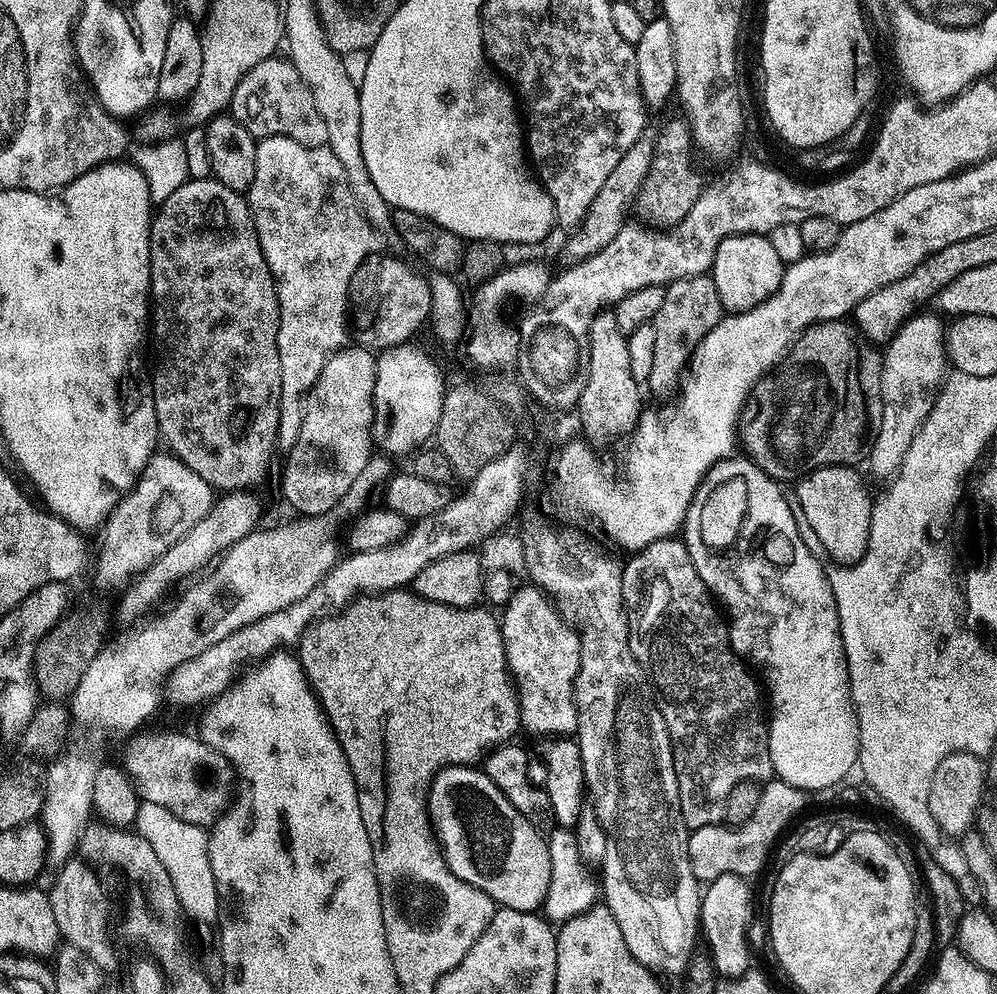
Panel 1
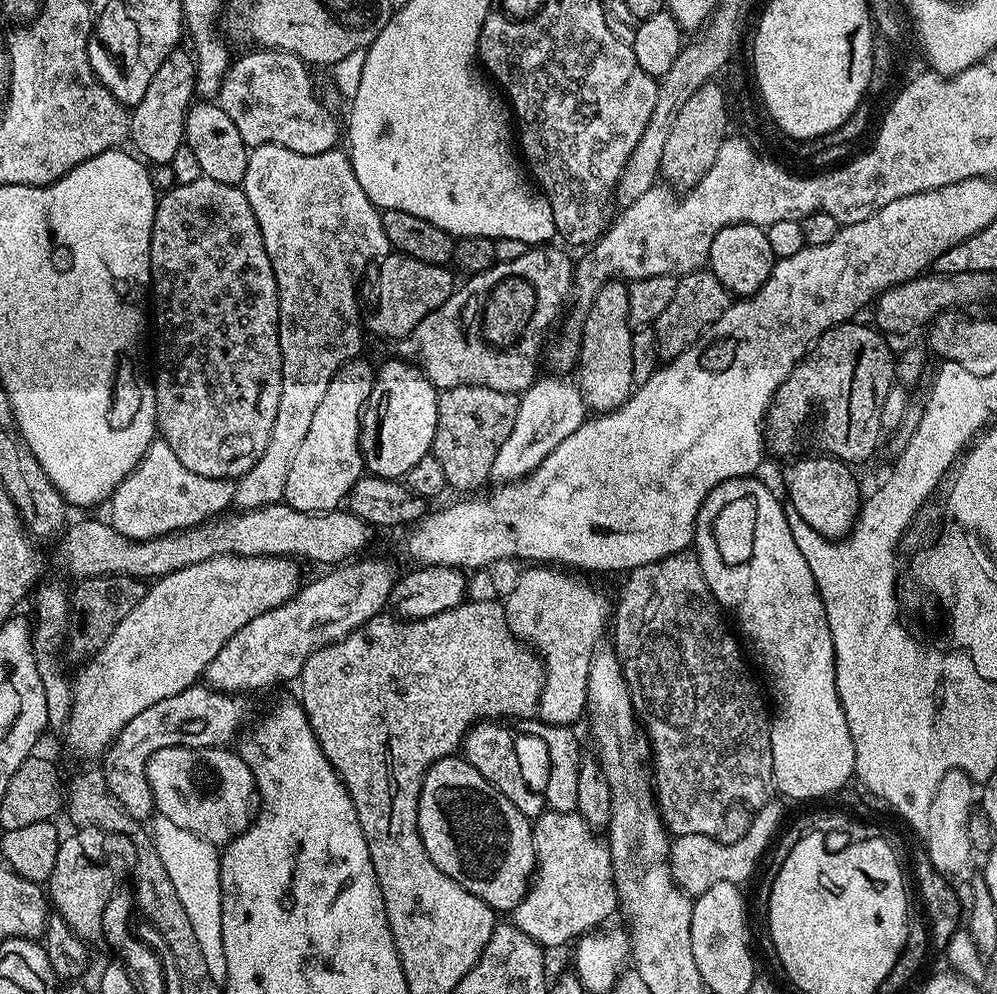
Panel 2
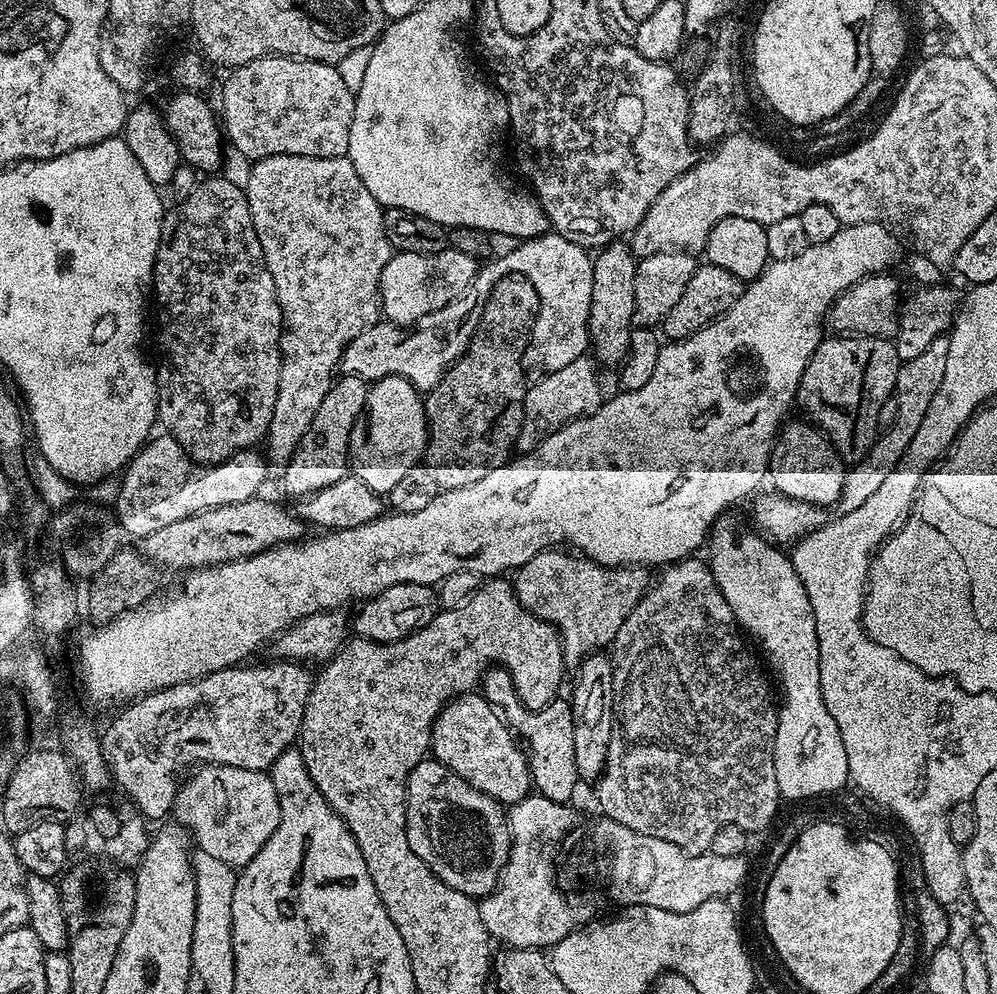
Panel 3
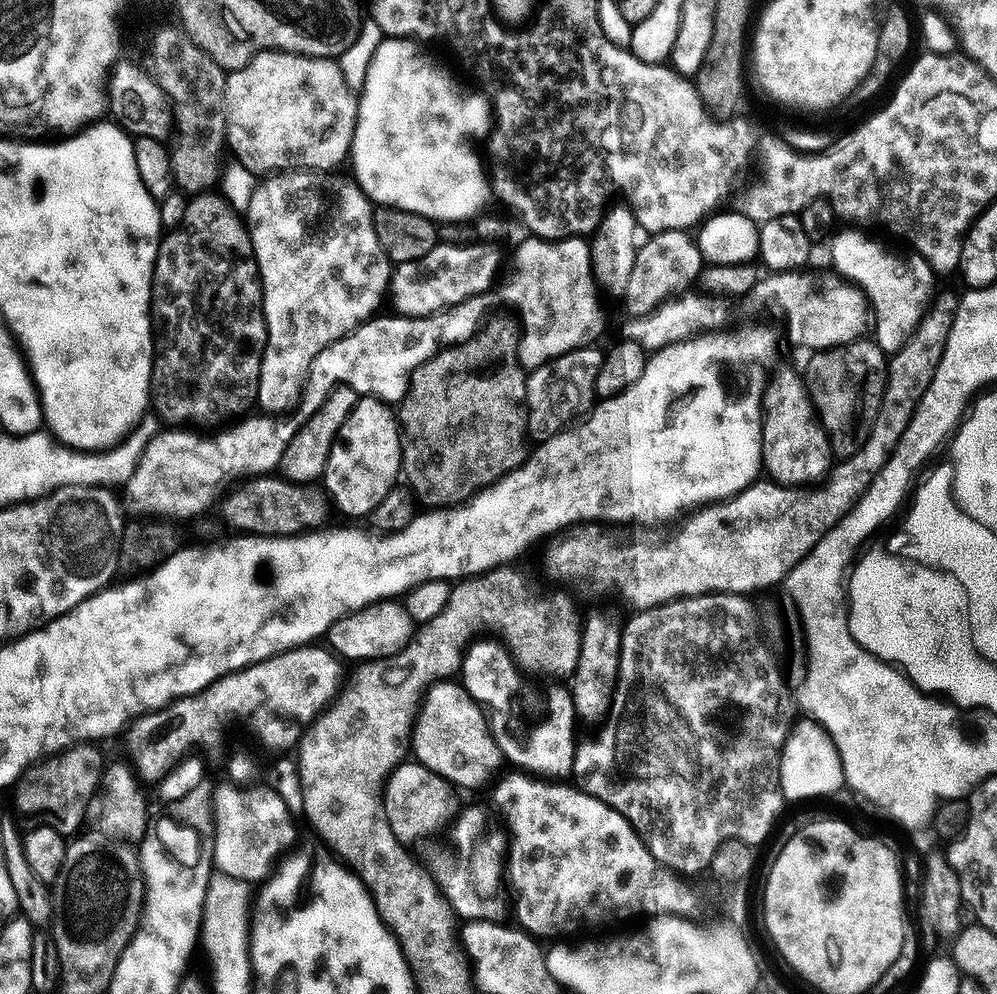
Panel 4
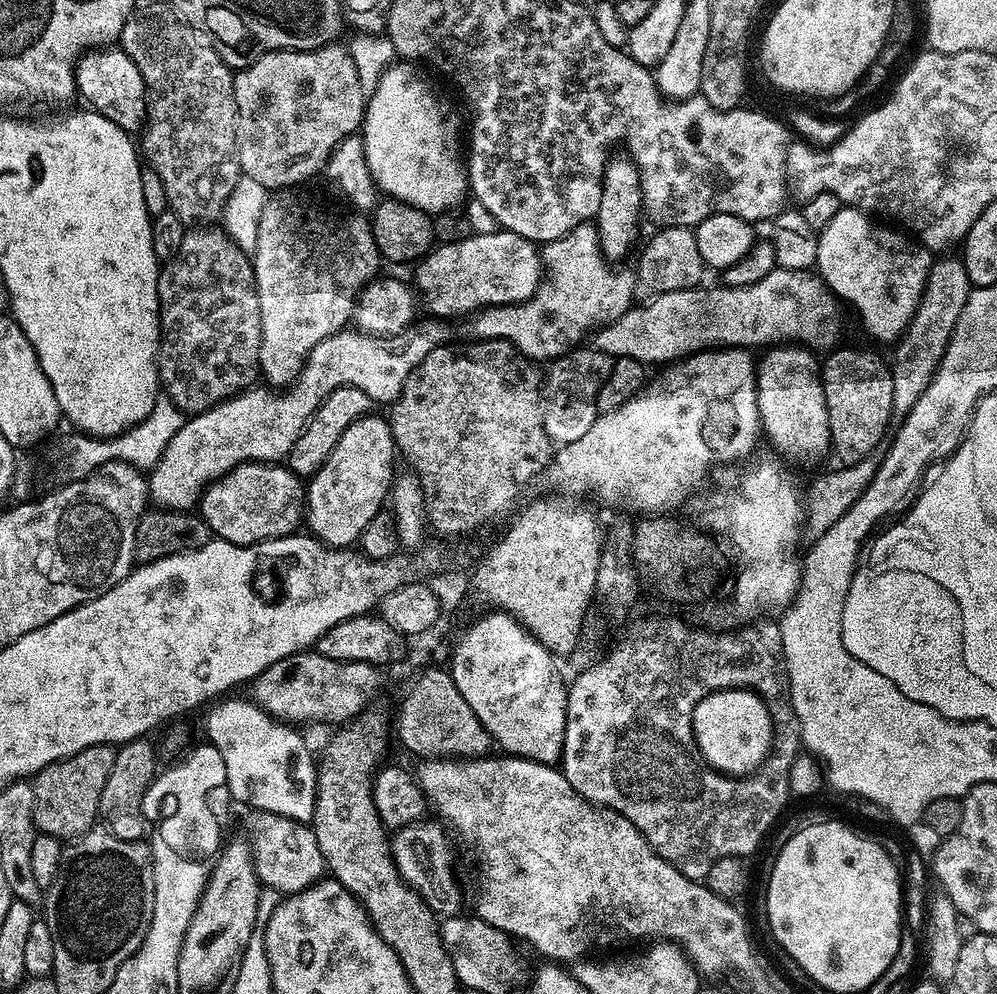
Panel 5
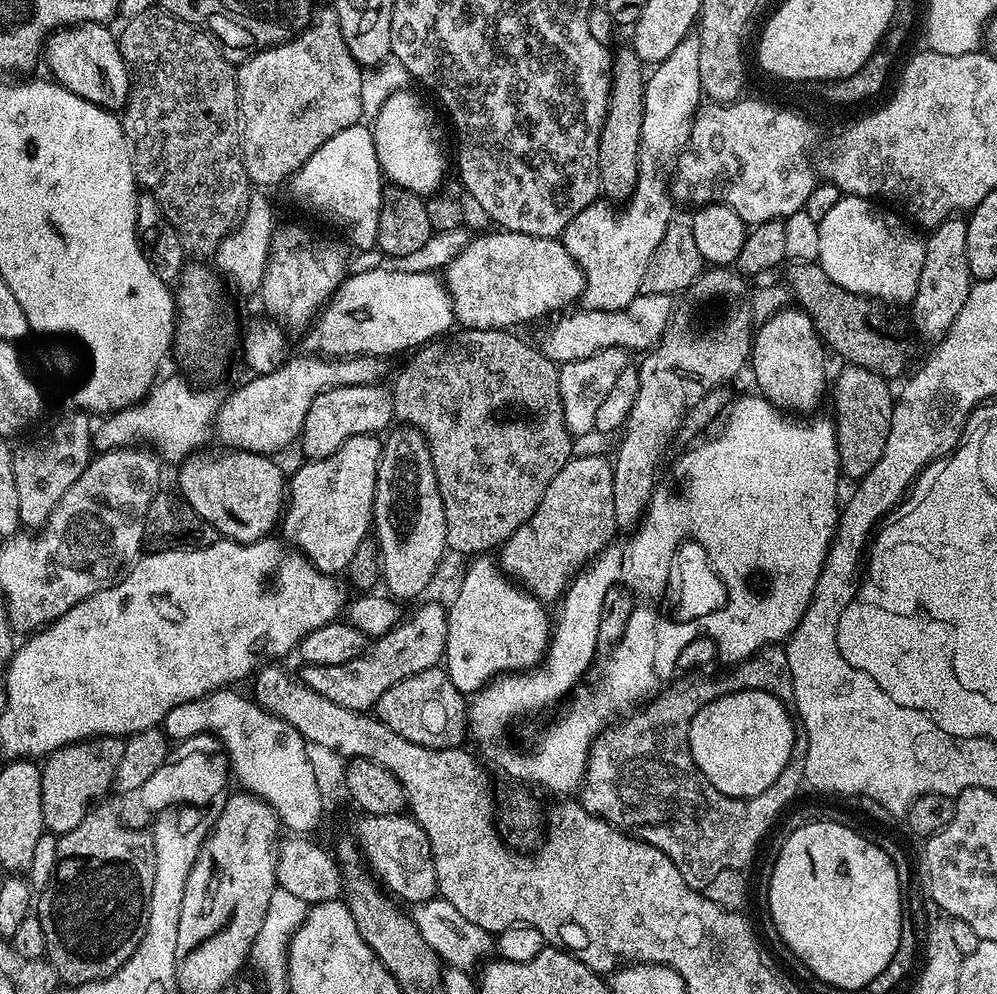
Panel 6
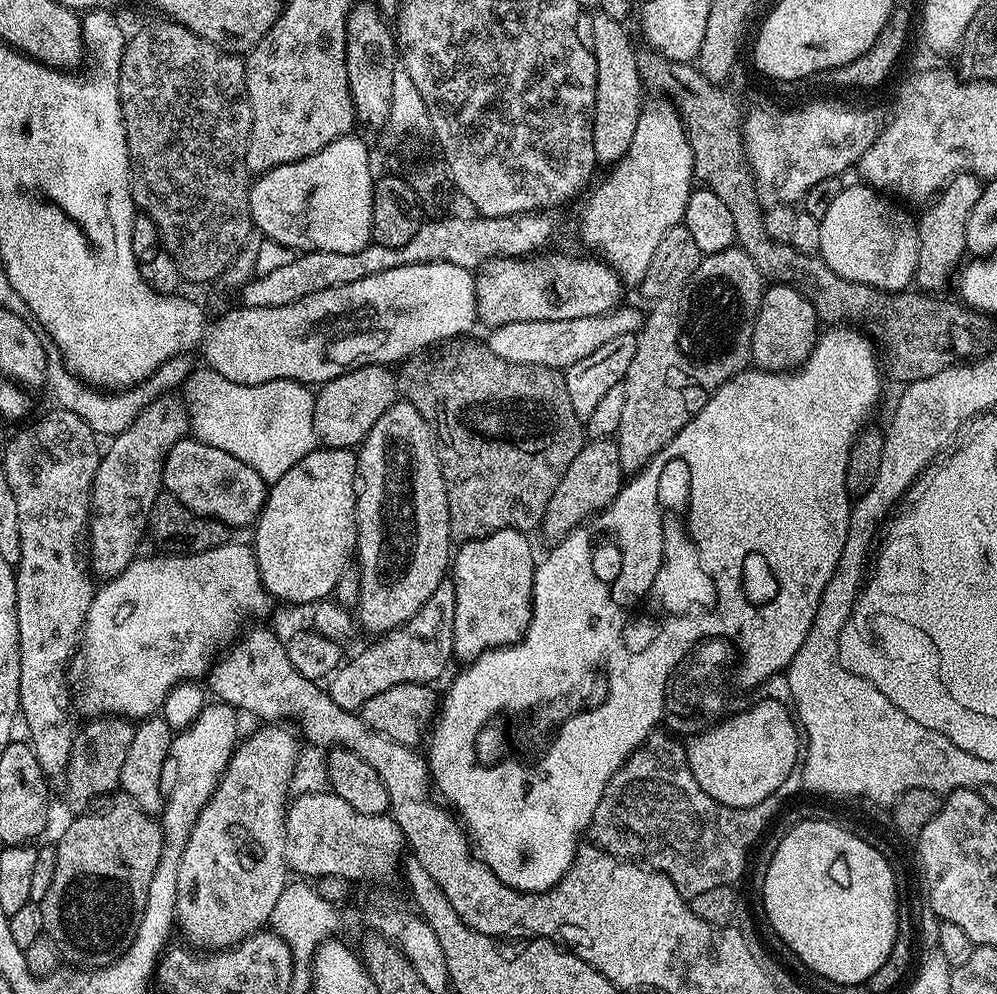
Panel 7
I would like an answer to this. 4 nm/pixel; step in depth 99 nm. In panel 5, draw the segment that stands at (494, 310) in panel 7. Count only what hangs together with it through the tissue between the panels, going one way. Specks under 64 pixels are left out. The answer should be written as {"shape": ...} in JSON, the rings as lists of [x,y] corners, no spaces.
{"shape":[[[495,231],[470,235],[457,244],[440,244],[415,265],[415,291],[422,300],[424,295],[433,317],[467,317],[482,308],[522,304],[532,299],[542,283],[541,249],[525,236]]]}

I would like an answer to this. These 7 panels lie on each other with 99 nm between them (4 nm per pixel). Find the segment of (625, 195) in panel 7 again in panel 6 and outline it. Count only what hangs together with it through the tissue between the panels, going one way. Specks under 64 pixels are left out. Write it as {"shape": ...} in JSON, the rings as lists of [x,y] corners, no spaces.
{"shape":[[[696,32],[688,33],[682,42],[674,46],[674,51],[669,58],[655,65],[645,81],[643,120],[639,138],[638,182],[624,206],[628,208],[615,212],[612,209],[615,207],[611,203],[597,202],[586,206],[586,210],[574,214],[572,221],[564,227],[562,233],[564,248],[570,254],[570,258],[574,258],[574,262],[580,267],[581,274],[584,275],[584,292],[579,298],[579,303],[587,310],[622,310],[622,306],[630,306],[630,302],[634,302],[634,298],[641,295],[640,287],[642,286],[642,274],[646,274],[646,262],[650,262],[650,254],[658,250],[658,242],[662,242],[662,234],[666,234],[668,225],[674,220],[672,216],[674,201],[666,180],[664,184],[664,172],[660,167],[670,163],[672,159],[673,163],[689,145],[691,120],[702,102],[700,57],[700,35]]]}

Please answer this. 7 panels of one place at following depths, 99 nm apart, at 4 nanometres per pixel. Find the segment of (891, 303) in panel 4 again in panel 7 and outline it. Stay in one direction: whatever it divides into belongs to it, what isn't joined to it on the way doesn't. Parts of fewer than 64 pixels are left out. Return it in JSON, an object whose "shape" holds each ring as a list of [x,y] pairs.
{"shape":[[[863,182],[849,183],[834,198],[820,219],[822,242],[818,255],[842,278],[881,288],[884,292],[905,291],[916,279],[918,230],[916,220],[891,204],[887,195]]]}

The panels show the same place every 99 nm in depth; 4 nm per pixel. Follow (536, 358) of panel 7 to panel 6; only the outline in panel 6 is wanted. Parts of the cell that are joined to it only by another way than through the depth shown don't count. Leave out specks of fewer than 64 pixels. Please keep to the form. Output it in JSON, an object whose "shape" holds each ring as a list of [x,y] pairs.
{"shape":[[[641,294],[630,302],[630,306],[622,306],[622,310],[579,310],[558,321],[545,334],[544,341],[539,341],[538,347],[557,366],[578,358],[590,358],[590,354],[611,348],[623,348],[629,354],[643,354],[655,348],[662,338],[672,299],[672,296],[662,294]]]}

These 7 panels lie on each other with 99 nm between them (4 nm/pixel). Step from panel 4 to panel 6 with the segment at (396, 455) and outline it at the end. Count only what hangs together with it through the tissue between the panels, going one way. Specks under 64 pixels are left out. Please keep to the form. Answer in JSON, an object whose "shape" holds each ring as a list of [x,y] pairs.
{"shape":[[[379,435],[355,436],[334,454],[330,454],[321,460],[308,460],[297,470],[291,473],[286,484],[286,507],[282,517],[283,539],[293,549],[299,550],[308,557],[308,560],[319,572],[329,574],[340,574],[348,567],[348,563],[354,558],[354,550],[363,540],[369,539],[370,529],[373,527],[372,503],[374,502],[374,486],[378,478],[378,462],[380,461],[380,450],[382,440]]]}

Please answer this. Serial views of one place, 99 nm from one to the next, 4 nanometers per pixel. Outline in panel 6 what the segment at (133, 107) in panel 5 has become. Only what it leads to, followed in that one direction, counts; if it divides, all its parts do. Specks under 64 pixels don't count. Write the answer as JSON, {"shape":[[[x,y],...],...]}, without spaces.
{"shape":[[[82,23],[56,29],[42,49],[42,60],[52,71],[51,79],[78,94],[78,98],[86,98],[91,104],[109,110],[120,110],[127,104],[132,78],[120,53],[117,37],[108,26]]]}

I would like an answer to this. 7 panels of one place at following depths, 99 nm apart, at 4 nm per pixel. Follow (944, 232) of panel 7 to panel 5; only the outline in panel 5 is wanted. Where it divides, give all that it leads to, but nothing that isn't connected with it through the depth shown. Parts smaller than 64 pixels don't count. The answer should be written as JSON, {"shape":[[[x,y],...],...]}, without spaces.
{"shape":[[[952,254],[933,259],[920,304],[912,315],[912,321],[908,323],[908,329],[895,345],[896,357],[890,360],[894,386],[892,415],[896,418],[904,417],[912,409],[914,402],[918,402],[918,398],[922,396],[922,390],[930,386],[932,375],[940,368],[948,345],[952,343],[956,323],[974,287],[966,274],[963,259],[959,255],[948,255]]]}

